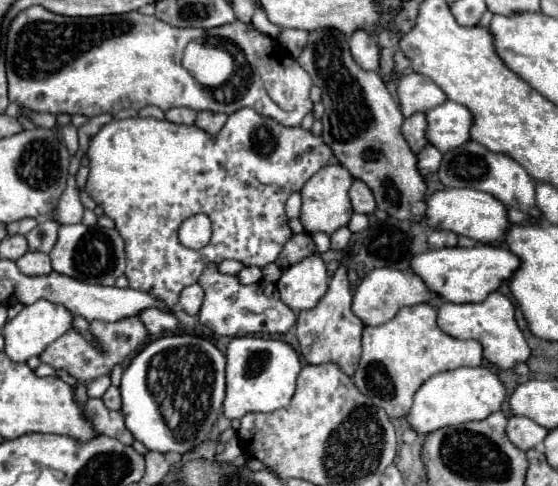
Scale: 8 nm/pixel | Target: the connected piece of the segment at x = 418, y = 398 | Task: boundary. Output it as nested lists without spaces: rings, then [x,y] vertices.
[[[485,366],[477,368],[457,368],[451,372],[441,372],[431,376],[423,382],[423,386],[413,396],[413,406],[407,412],[409,426],[419,434],[435,432],[443,426],[451,424],[463,424],[471,420],[483,420],[491,412],[497,412],[501,408],[501,402],[505,400],[505,386],[497,378],[495,372],[487,370]]]

